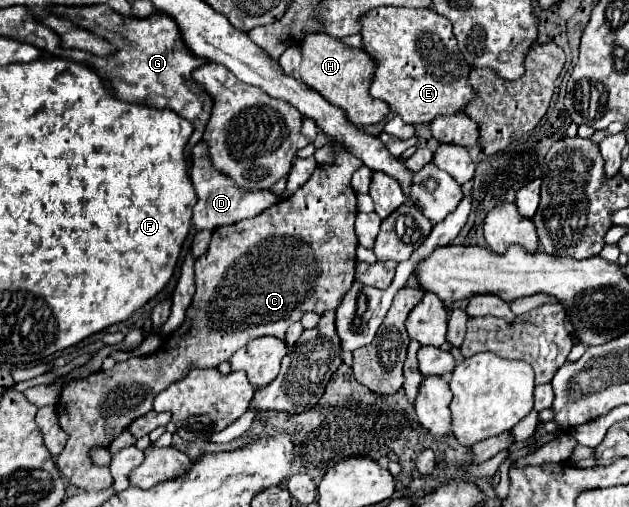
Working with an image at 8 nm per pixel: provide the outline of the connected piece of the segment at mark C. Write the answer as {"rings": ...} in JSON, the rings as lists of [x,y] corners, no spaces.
{"rings":[[[337,146],[337,162],[333,166],[317,166],[313,176],[289,198],[271,206],[263,214],[241,220],[231,226],[219,226],[213,230],[207,254],[195,260],[195,284],[197,292],[187,310],[187,318],[179,330],[169,334],[161,348],[149,356],[129,358],[117,362],[107,372],[95,372],[85,380],[73,380],[63,388],[57,402],[59,424],[69,434],[63,452],[57,456],[57,466],[81,490],[103,490],[113,484],[109,468],[95,466],[89,458],[89,450],[95,446],[107,448],[135,418],[145,416],[153,410],[155,396],[175,380],[187,376],[193,368],[217,368],[229,360],[235,350],[261,336],[285,338],[285,330],[301,320],[305,312],[323,314],[325,310],[337,310],[343,294],[355,280],[355,218],[357,218],[357,196],[351,188],[351,174],[361,162]]]}

